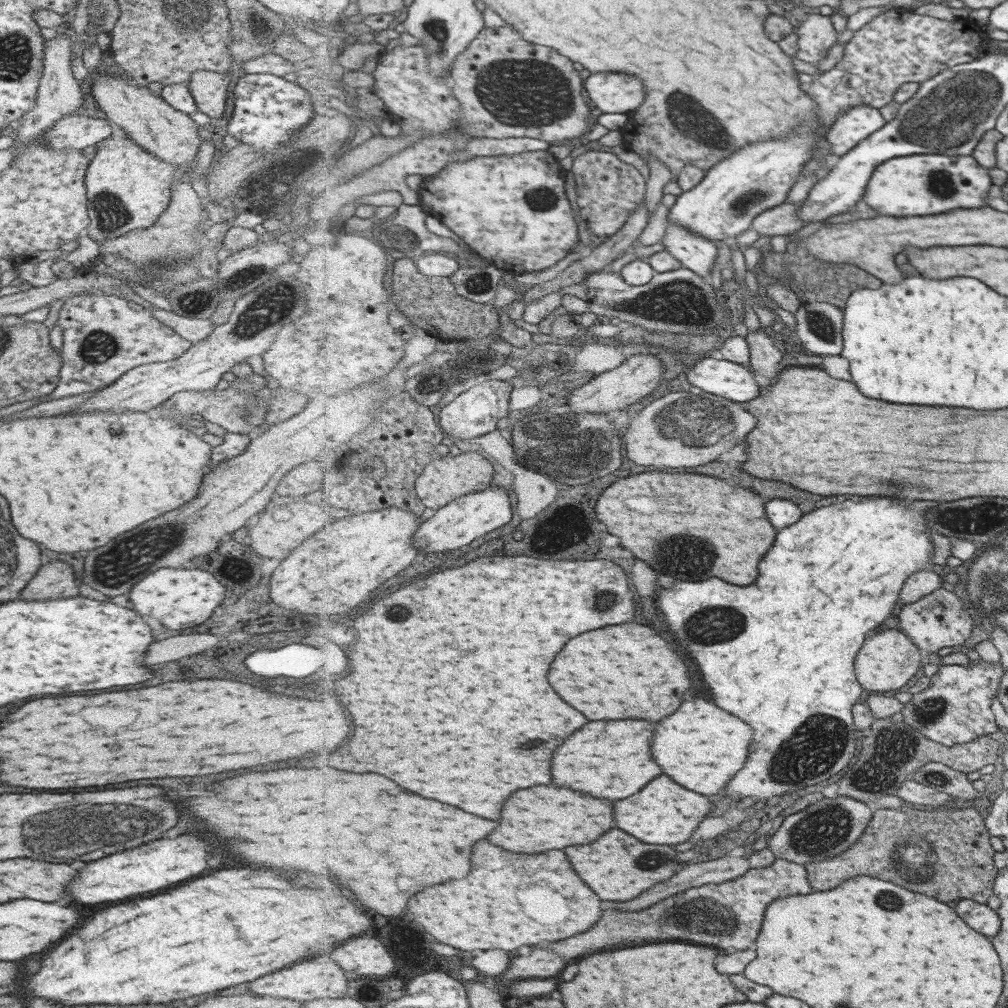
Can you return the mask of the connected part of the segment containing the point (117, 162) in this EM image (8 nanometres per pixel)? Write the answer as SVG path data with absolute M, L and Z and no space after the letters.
M125 135L108 136L95 145L97 151L91 155L84 174L86 212L90 221L85 230L87 237L99 244L155 223L155 218L169 204L171 181L186 169L159 160Z

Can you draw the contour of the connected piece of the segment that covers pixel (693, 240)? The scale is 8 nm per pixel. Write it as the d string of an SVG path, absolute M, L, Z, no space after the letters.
M668 220L668 228L663 238L665 249L677 257L685 267L694 270L702 277L710 277L717 262L719 248L703 236L691 233Z

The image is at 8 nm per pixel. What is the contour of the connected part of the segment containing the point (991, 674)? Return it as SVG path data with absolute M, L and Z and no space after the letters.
M979 659L966 666L940 665L931 677L928 687L913 694L911 700L903 704L903 722L911 728L923 731L932 741L945 746L976 741L980 736L995 732L995 722L989 704L1000 687L1002 676L1004 668L999 662L987 663Z

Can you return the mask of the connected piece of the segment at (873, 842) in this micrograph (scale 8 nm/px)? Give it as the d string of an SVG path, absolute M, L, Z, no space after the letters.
M985 804L968 805L953 810L951 806L921 807L901 806L876 810L863 836L849 850L821 862L806 865L808 879L815 890L829 890L855 876L877 876L881 880L893 880L895 884L909 884L909 890L923 892L937 900L953 904L953 900L971 899L981 904L993 900L993 884L998 868L993 864L997 848L993 848L993 835L985 825Z

